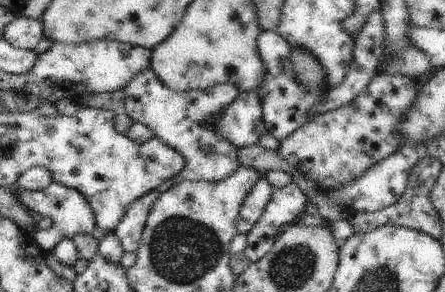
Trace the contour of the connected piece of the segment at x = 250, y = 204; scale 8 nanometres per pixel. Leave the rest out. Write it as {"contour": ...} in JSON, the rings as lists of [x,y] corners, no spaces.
{"contour":[[[262,175],[241,206],[236,223],[238,234],[247,235],[251,231],[274,192],[271,184]]]}

